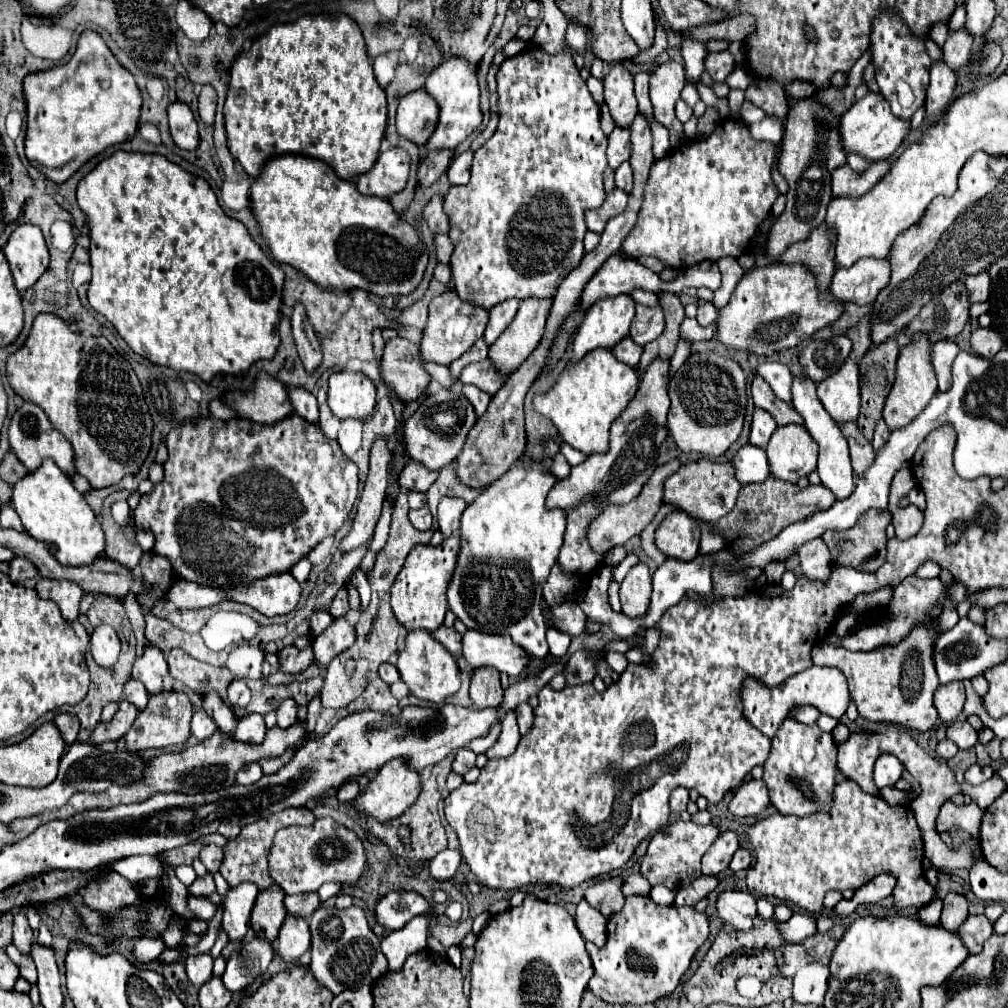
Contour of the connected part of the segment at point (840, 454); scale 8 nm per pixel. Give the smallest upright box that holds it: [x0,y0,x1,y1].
[791,374,853,500]

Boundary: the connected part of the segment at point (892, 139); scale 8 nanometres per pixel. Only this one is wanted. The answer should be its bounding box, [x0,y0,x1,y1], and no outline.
[841,92,911,162]

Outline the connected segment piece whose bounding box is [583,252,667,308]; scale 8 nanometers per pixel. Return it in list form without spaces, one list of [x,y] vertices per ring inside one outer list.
[[[615,252],[607,258],[607,262],[595,272],[583,292],[583,306],[589,308],[595,300],[613,296],[613,294],[629,294],[633,288],[643,288],[651,292],[667,292],[667,282],[661,282],[657,274],[649,268],[637,264],[621,252]]]

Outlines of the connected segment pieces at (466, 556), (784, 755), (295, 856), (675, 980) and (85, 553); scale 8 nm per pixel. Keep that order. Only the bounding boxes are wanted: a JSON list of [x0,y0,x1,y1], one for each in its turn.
[[447,460,565,658],[763,718,837,816],[267,816,367,894],[587,896,709,1004],[13,460,105,566]]

